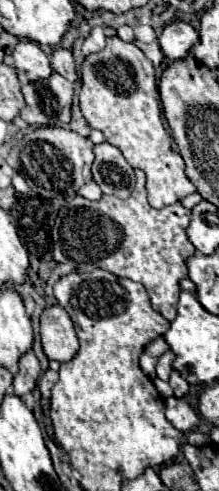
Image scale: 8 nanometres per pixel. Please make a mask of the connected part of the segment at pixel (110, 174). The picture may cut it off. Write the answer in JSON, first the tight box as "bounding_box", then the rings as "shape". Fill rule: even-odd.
{"bounding_box":[93,142,135,198],"shape":[[[109,142],[95,146],[93,180],[99,184],[103,194],[117,198],[129,198],[135,186],[133,168],[127,164],[121,150]]]}

